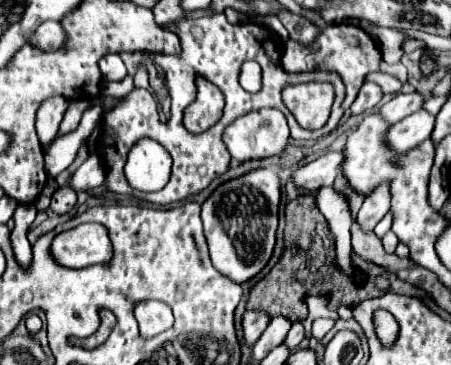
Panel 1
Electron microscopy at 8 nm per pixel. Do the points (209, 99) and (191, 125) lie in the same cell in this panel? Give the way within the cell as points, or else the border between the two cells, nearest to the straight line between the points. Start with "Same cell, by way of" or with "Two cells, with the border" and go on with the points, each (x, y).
Same cell, by way of (198, 111)

